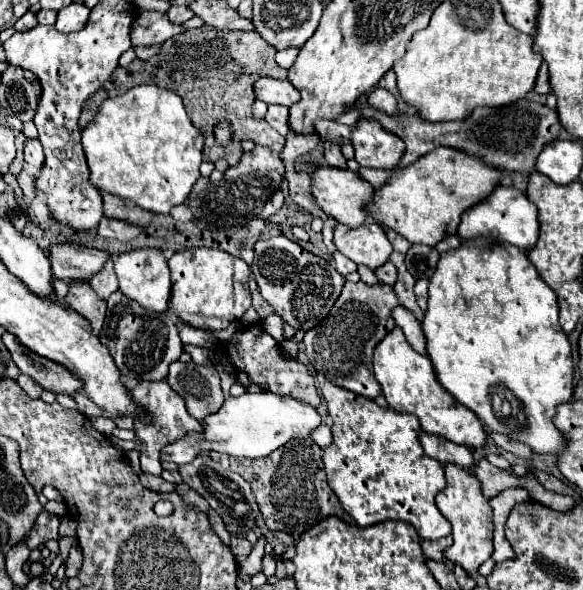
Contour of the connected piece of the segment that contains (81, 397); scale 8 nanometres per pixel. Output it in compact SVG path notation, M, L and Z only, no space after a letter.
M85 391L75 393L75 395L73 395L73 399L77 401L79 411L81 411L85 417L93 417L93 415L107 415L107 411L103 411L99 405L95 405L95 403L85 395Z

